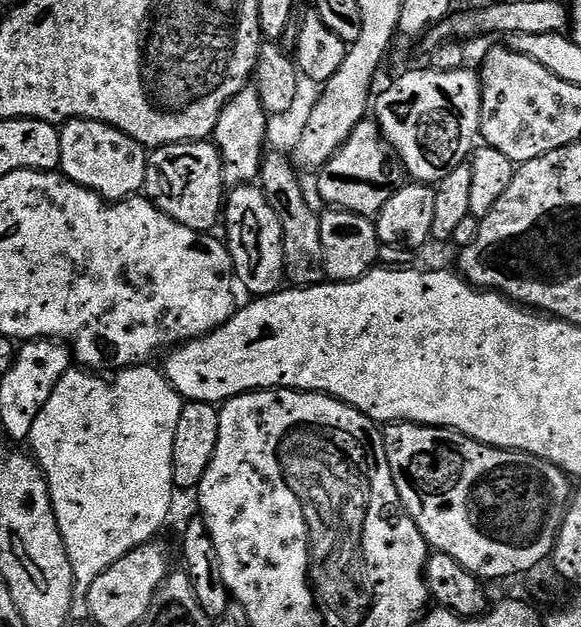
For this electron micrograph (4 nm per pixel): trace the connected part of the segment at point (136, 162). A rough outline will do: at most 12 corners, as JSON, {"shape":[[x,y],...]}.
{"shape":[[62,125],[60,171],[106,201],[144,189],[148,151],[119,129]]}

